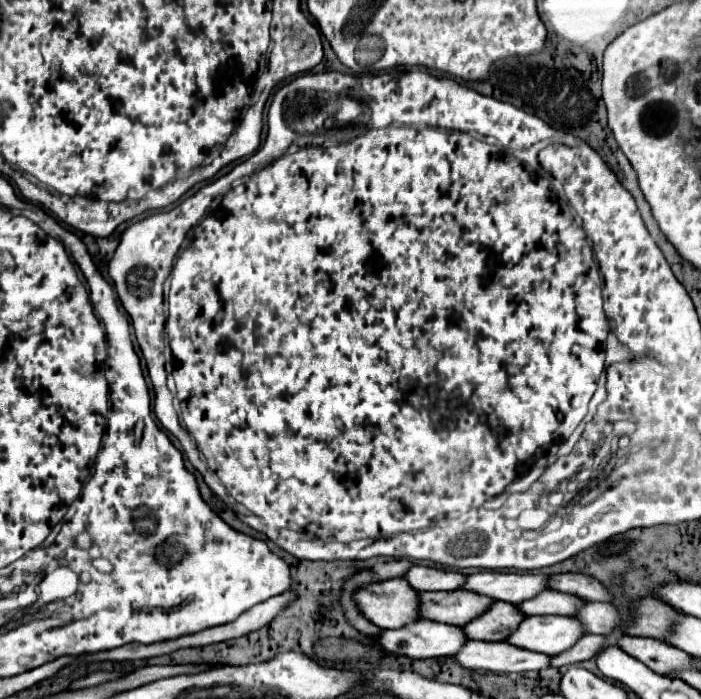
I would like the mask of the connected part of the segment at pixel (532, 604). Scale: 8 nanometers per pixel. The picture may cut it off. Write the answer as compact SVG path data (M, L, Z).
M544 591L534 599L528 599L518 605L524 615L576 615L584 599L576 599L576 595L564 595L560 591Z

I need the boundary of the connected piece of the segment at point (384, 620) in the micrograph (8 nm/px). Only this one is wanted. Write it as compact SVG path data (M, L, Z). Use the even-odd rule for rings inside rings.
M396 577L388 579L384 583L372 583L356 593L356 603L360 605L360 611L378 627L382 629L400 629L406 627L408 623L414 623L420 619L420 601L418 601L418 591L412 591L408 587L408 579Z

